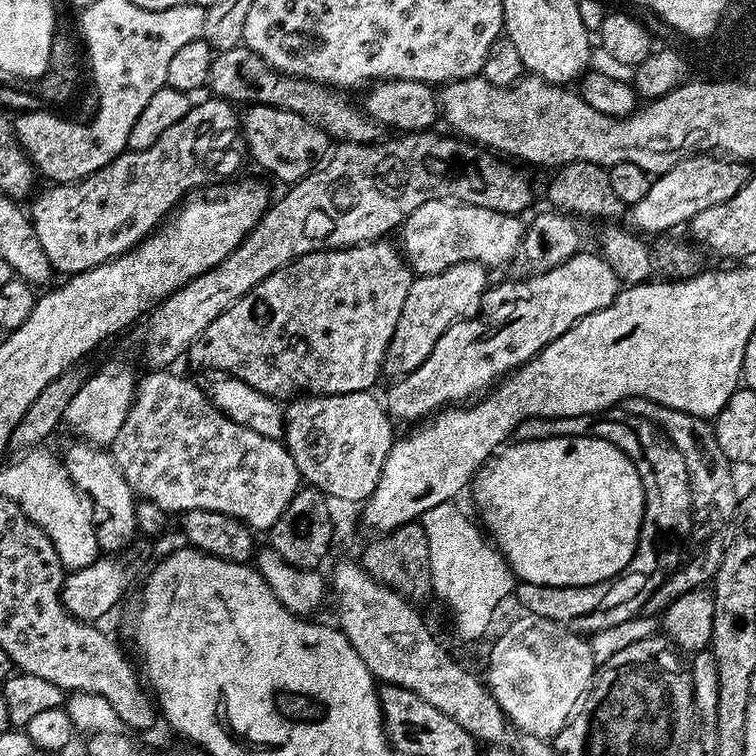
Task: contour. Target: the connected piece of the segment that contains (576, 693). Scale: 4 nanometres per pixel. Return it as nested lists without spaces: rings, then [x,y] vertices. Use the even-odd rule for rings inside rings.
[[[526,614],[490,646],[486,683],[513,729],[526,736],[555,738],[593,679],[589,641],[546,618]]]

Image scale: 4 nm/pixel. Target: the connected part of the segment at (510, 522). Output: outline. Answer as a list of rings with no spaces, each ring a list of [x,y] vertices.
[[[555,436],[545,440],[527,440],[521,444],[509,443],[507,446],[501,447],[478,469],[472,478],[471,492],[472,500],[476,503],[477,510],[480,511],[481,521],[479,520],[479,523],[486,529],[491,543],[503,554],[504,561],[511,568],[513,577],[517,581],[538,582],[542,586],[586,586],[587,584],[605,583],[615,578],[628,565],[640,537],[640,523],[644,513],[644,491],[642,482],[638,478],[638,470],[634,470],[630,458],[626,454],[622,454],[622,450],[618,450],[618,446],[614,446],[602,438]]]

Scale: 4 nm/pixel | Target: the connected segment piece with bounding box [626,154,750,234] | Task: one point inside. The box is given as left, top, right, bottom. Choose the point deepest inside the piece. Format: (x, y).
(694, 184)

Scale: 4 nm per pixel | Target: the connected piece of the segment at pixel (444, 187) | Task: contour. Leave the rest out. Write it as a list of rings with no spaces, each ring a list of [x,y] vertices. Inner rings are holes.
[[[425,130],[392,134],[377,140],[375,144],[337,143],[327,159],[309,176],[295,181],[289,187],[292,189],[281,200],[273,199],[269,203],[268,209],[262,214],[251,234],[222,263],[211,268],[206,274],[194,278],[189,284],[183,284],[179,290],[170,293],[147,313],[148,325],[144,328],[144,336],[136,331],[131,333],[134,347],[140,348],[144,344],[144,360],[149,364],[147,367],[152,370],[171,369],[172,363],[187,353],[194,338],[198,338],[198,334],[202,334],[202,330],[206,330],[206,326],[210,326],[210,322],[214,322],[218,314],[230,310],[230,306],[234,306],[238,298],[254,290],[258,282],[270,278],[270,274],[274,274],[291,260],[297,260],[298,257],[311,252],[353,248],[355,244],[383,240],[389,234],[395,233],[404,220],[414,214],[418,206],[422,206],[422,202],[454,200],[461,204],[482,206],[486,210],[498,210],[511,216],[524,214],[532,204],[532,184],[528,181],[527,174],[519,172],[515,163],[501,158],[495,151],[467,139],[452,136],[439,136],[436,130]]]

